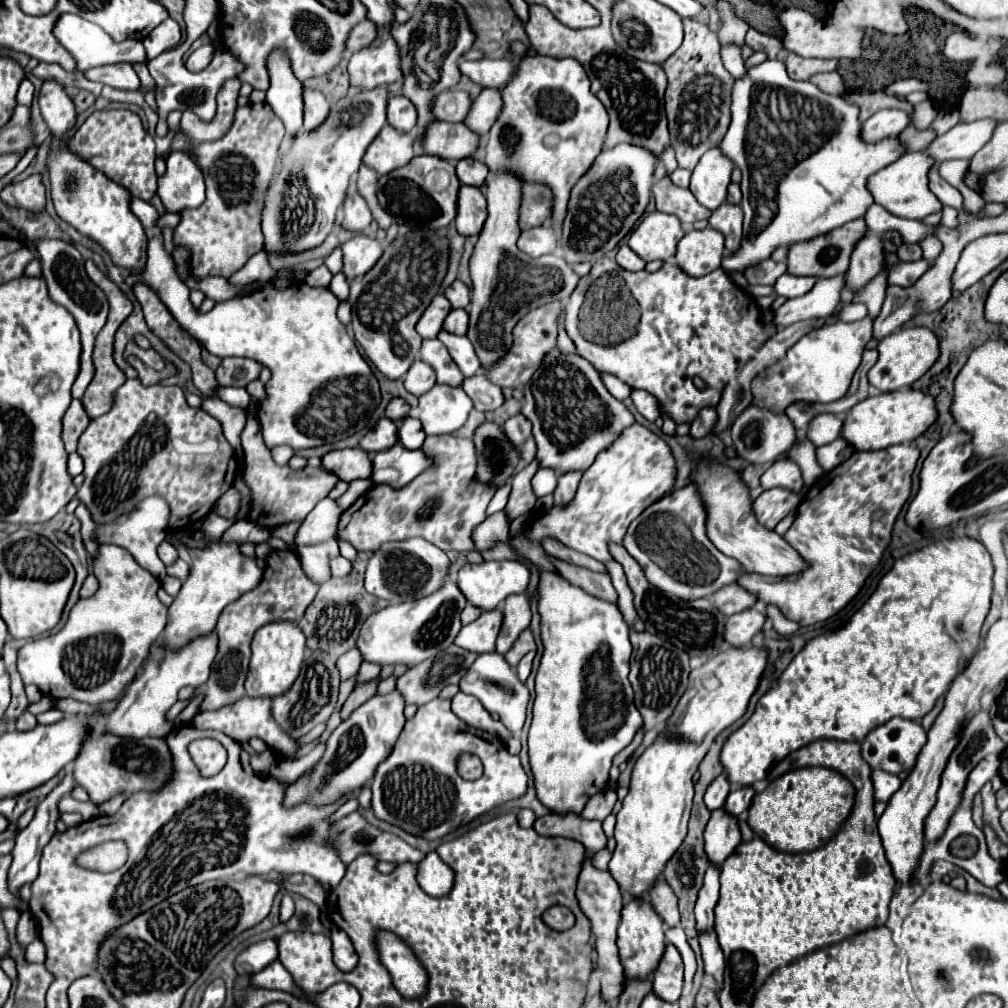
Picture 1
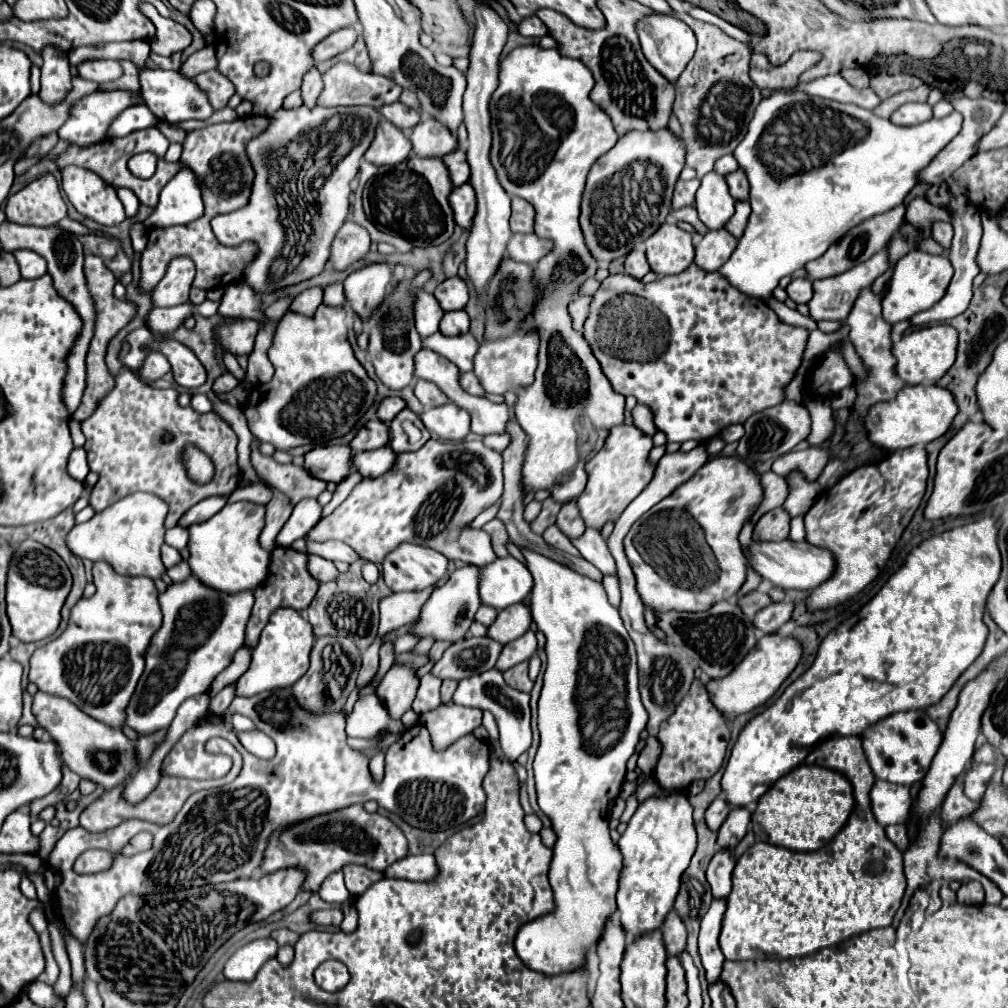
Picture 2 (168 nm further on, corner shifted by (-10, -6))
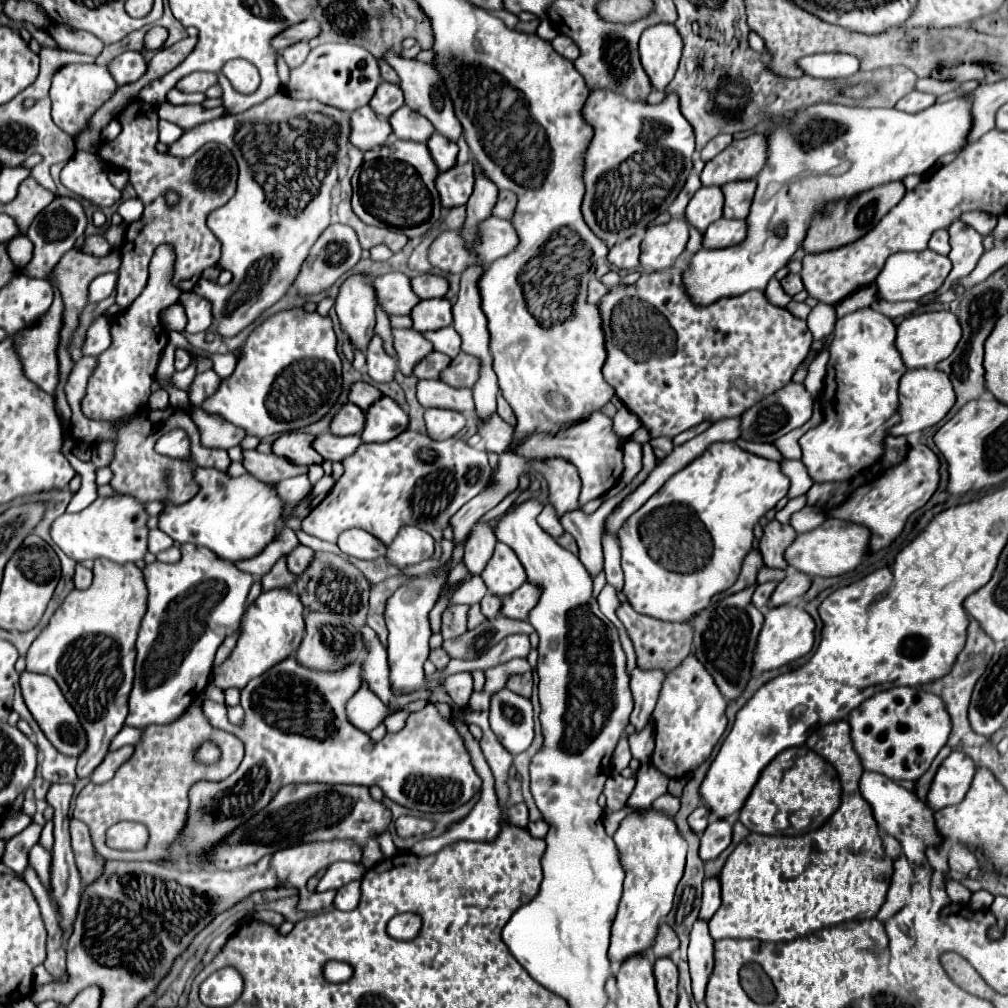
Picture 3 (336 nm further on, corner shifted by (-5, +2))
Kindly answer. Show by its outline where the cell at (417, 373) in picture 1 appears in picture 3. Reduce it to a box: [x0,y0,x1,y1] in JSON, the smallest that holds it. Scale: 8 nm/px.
[417,381,473,413]

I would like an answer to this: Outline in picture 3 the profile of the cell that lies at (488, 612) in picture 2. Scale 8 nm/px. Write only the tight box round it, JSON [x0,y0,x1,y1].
[481,593,501,619]

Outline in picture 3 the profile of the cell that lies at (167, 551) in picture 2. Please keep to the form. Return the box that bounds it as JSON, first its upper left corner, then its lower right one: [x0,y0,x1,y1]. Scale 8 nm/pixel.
[149,529,173,555]

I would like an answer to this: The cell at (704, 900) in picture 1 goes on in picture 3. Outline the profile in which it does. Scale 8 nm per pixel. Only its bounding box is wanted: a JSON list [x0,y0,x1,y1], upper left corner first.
[689,921,713,1003]

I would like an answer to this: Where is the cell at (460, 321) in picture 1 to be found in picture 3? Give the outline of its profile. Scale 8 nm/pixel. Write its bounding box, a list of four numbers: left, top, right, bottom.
[409,297,453,333]

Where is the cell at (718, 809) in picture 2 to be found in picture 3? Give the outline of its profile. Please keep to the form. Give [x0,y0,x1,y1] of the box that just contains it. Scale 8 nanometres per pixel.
[687,807,709,835]

